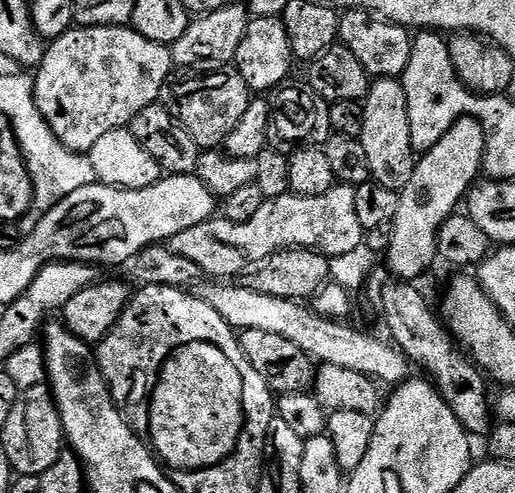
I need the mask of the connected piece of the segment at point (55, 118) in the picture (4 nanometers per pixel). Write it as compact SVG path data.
M123 25L71 27L45 48L44 59L34 73L36 101L46 123L62 144L75 153L87 154L102 135L131 126L138 111L157 104L173 73L171 48L146 39L136 29Z

